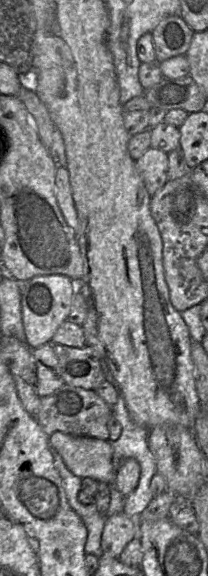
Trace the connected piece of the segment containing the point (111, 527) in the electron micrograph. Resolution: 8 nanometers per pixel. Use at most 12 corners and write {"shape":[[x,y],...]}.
{"shape":[[105,517],[102,555],[119,558],[136,537],[135,519]]}

